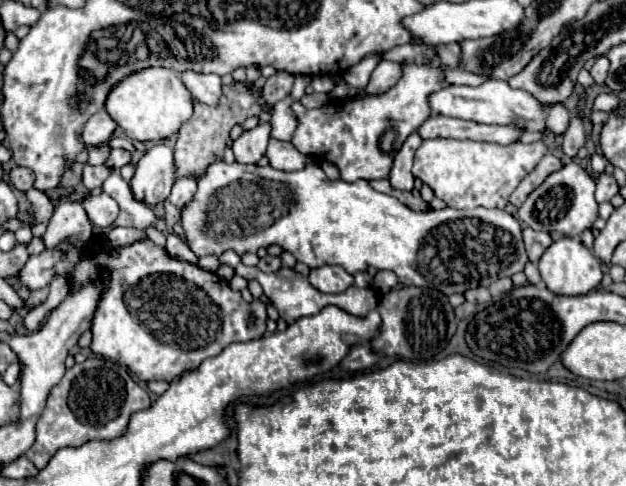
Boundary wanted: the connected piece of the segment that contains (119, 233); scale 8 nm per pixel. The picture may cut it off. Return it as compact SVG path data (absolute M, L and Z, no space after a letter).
M112 228L108 234L108 244L110 246L122 246L122 244L132 244L134 240L142 240L146 238L144 230L138 228Z

